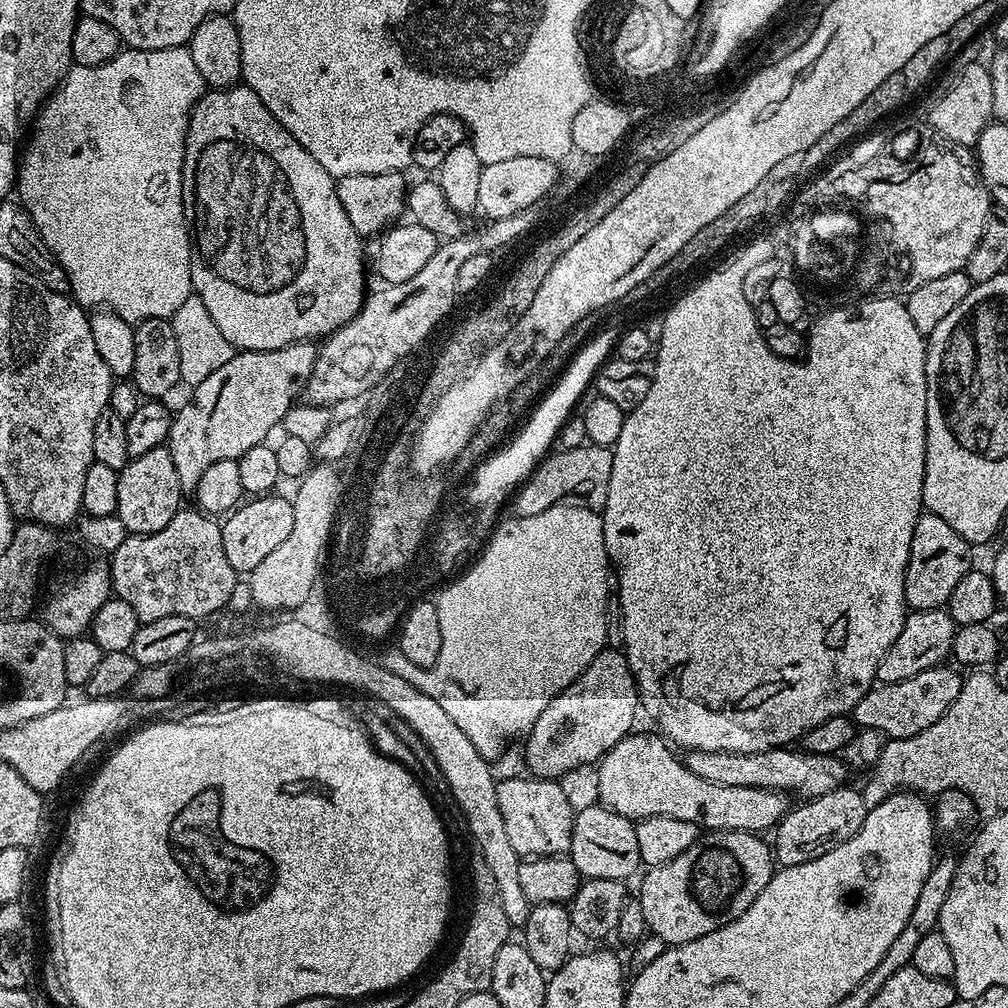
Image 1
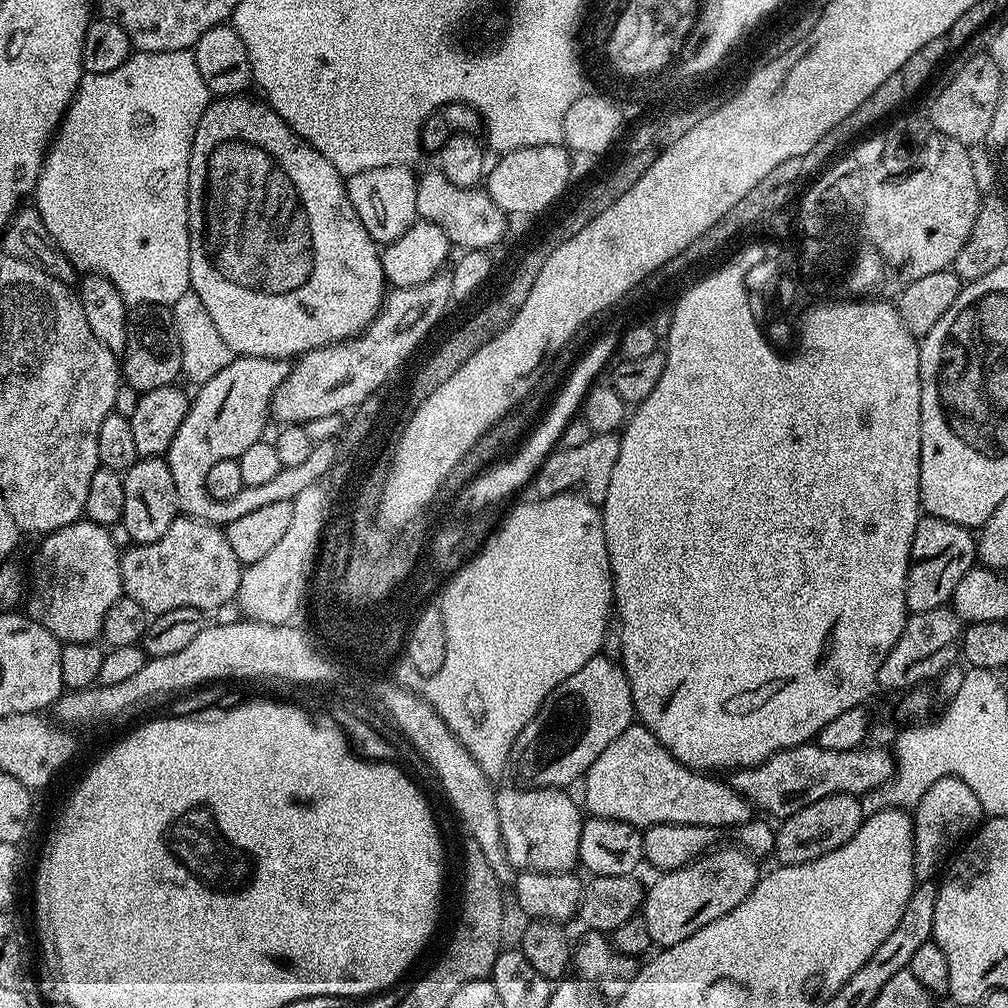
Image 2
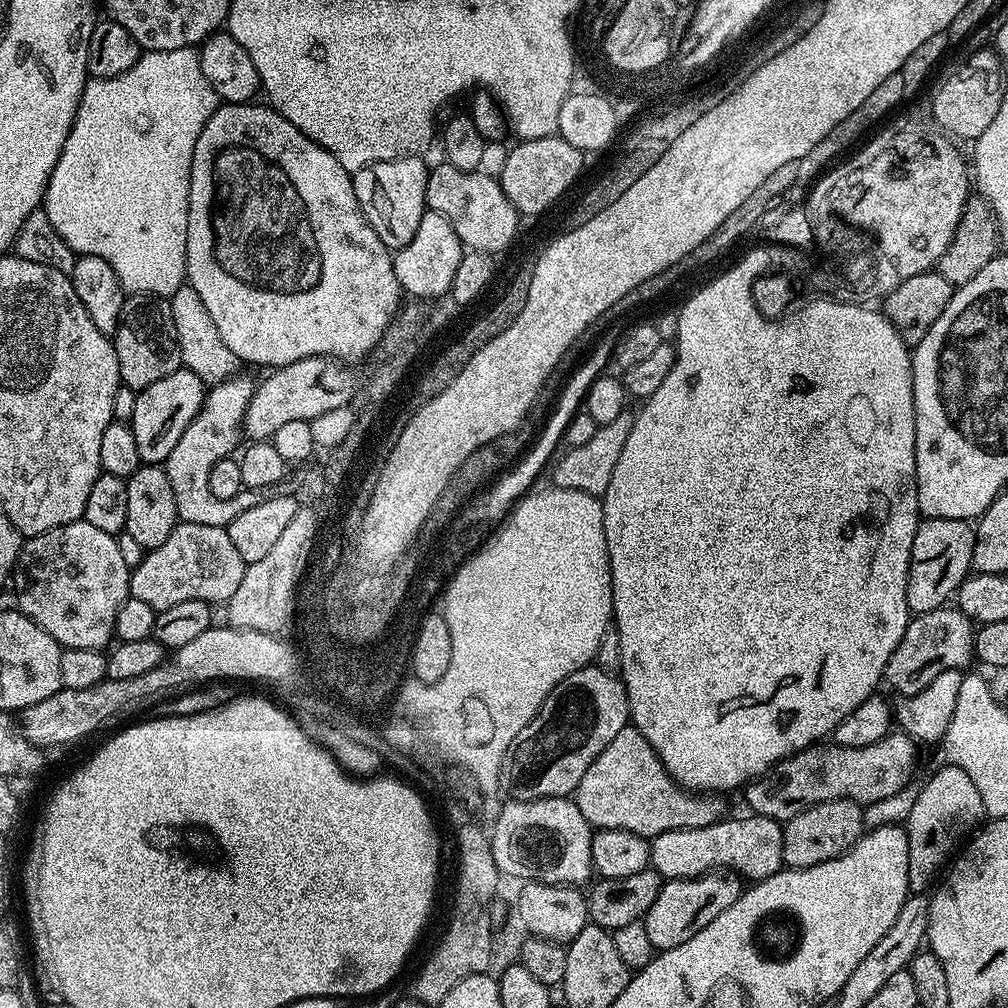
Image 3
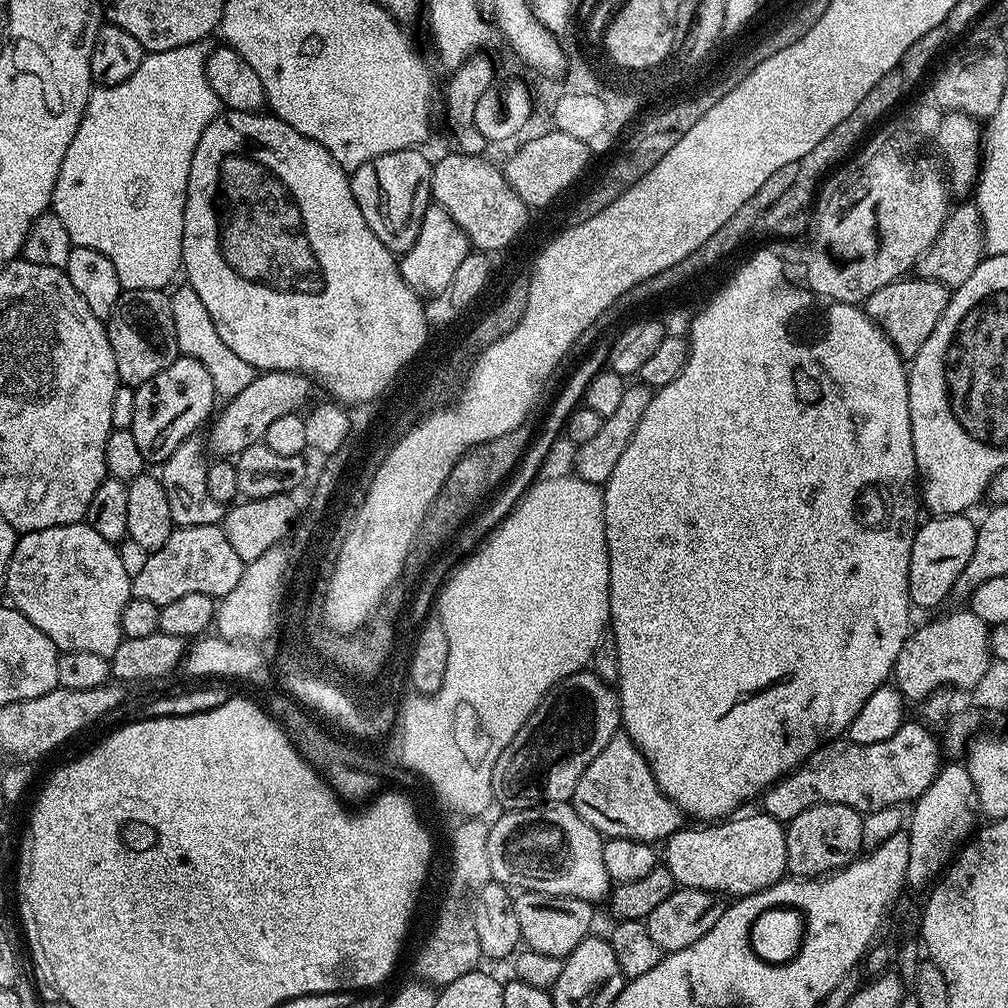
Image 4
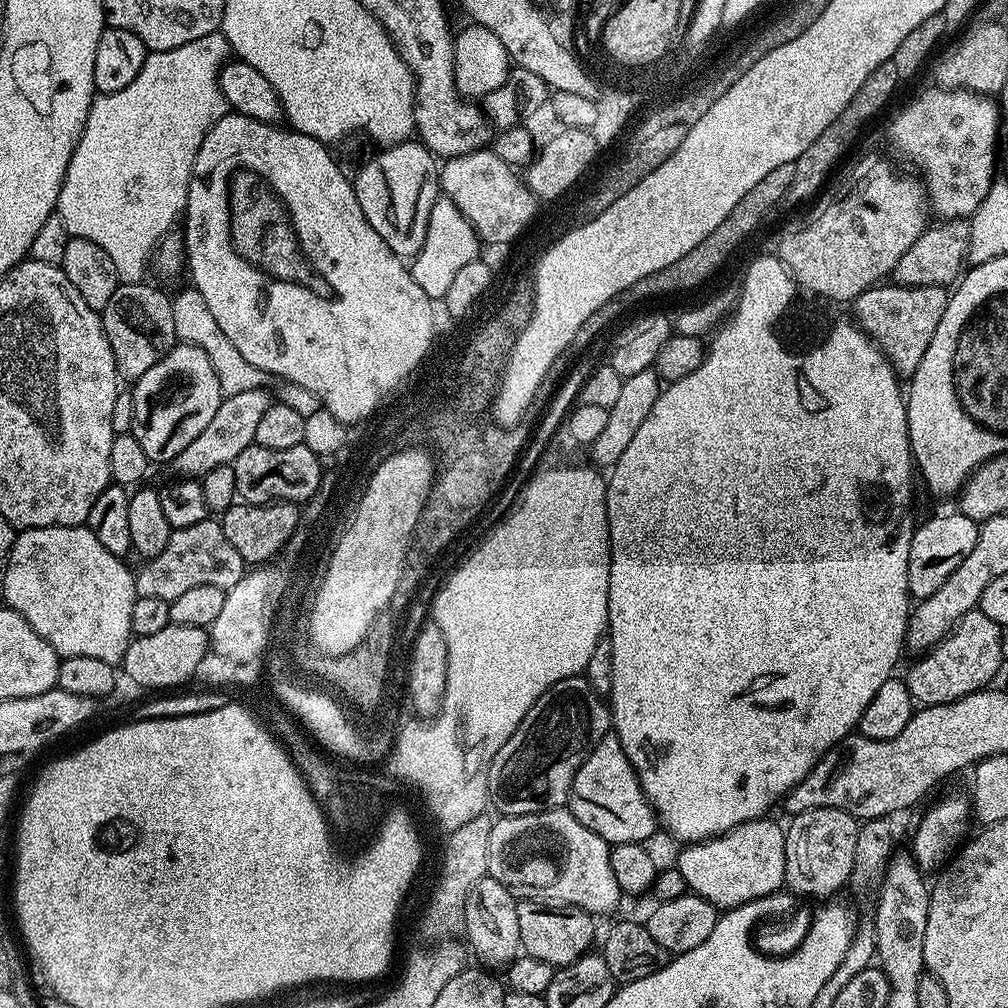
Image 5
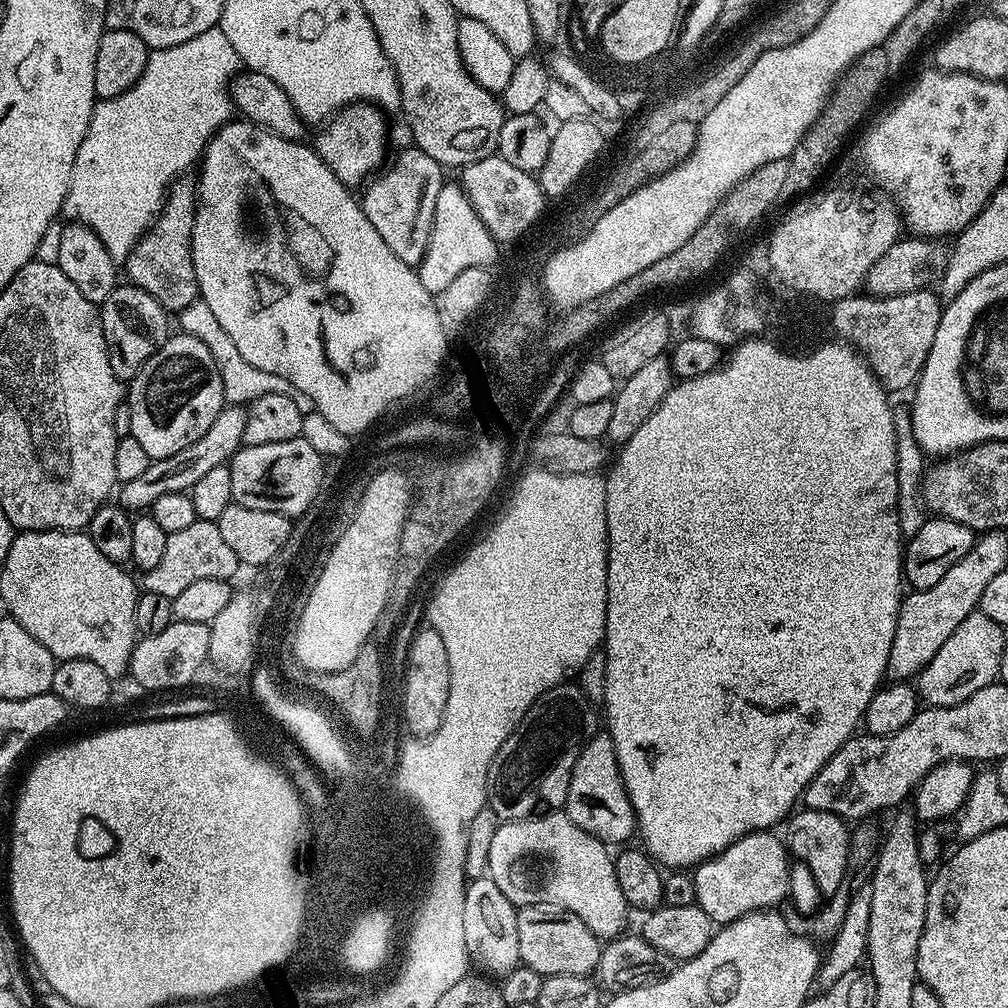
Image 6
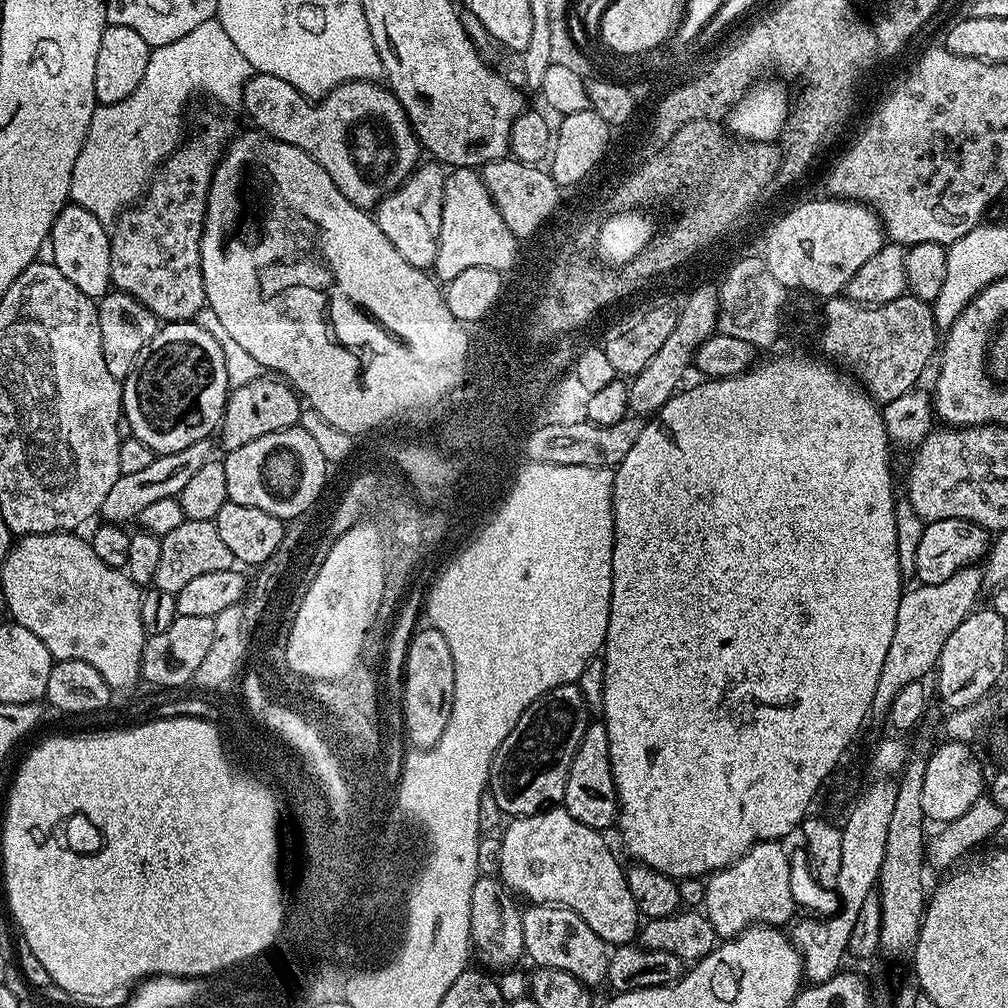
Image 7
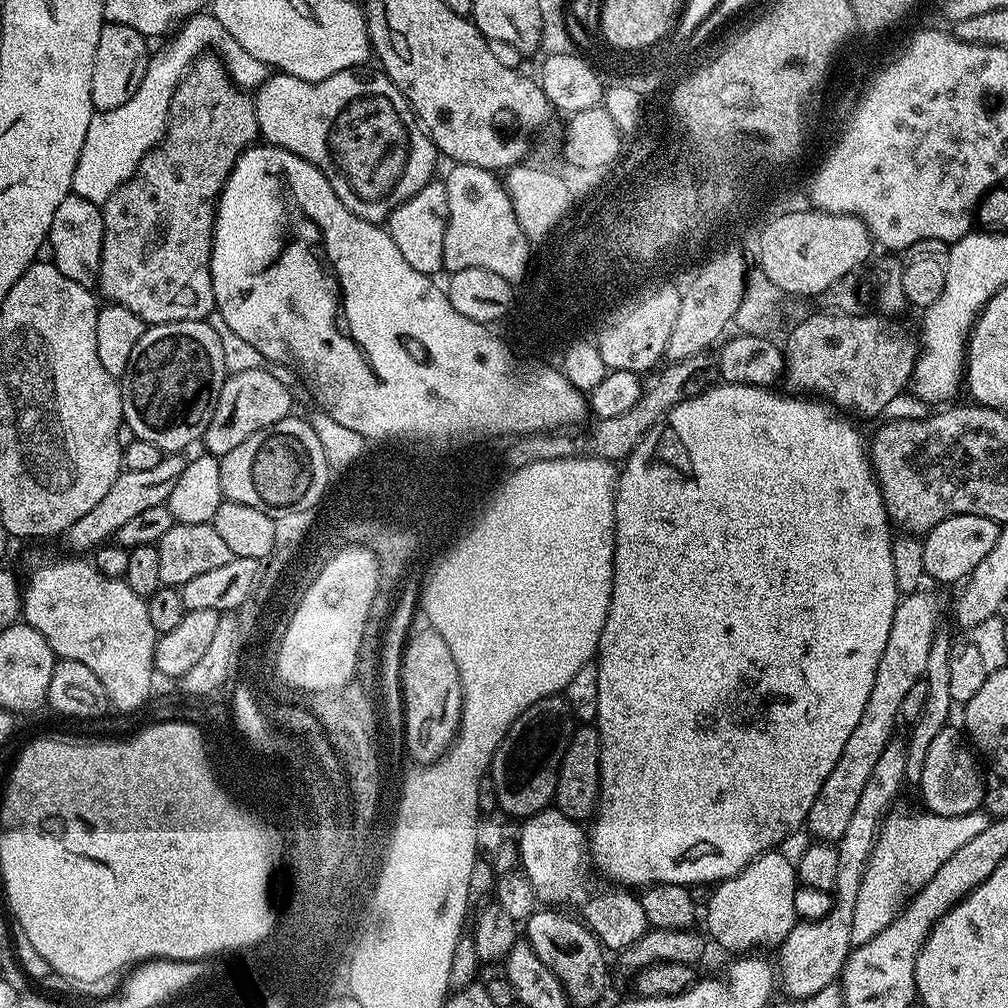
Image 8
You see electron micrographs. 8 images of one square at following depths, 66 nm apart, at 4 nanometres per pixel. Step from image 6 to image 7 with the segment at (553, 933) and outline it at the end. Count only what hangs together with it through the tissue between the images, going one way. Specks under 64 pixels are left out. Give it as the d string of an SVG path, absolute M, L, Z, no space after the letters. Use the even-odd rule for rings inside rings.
M532 904L528 906L528 909L525 907L522 913L524 951L527 959L533 960L533 965L541 968L562 970L589 986L595 986L595 984L603 985L607 981L608 957L610 955L609 945L605 944L602 938L598 938L598 934L594 934L594 930L590 930L590 926L586 926L584 919L574 910L562 908L559 904Z

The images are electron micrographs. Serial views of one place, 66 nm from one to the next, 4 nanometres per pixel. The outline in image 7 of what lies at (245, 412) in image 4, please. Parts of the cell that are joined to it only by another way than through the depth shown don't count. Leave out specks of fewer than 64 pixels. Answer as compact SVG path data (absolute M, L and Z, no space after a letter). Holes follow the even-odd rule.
M211 439L199 440L194 442L194 446L186 446L186 450L157 455L156 460L150 462L146 470L135 474L120 474L118 482L114 482L110 494L106 494L102 502L99 519L109 524L124 526L129 523L127 520L135 521L140 517L146 506L162 498L179 497L182 486L186 486L186 482L190 482L190 478L194 478L194 474L198 474L198 470L202 470L202 466L206 466L206 462L213 459L212 444Z

